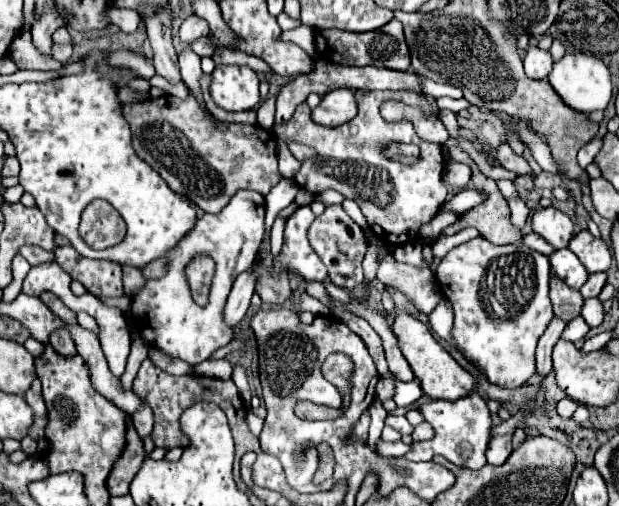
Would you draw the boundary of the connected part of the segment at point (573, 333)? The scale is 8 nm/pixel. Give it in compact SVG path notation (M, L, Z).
M576 317L576 319L572 319L566 325L566 329L562 333L562 339L566 339L566 341L580 341L580 339L584 339L588 335L588 331L590 331L588 323L582 317Z

